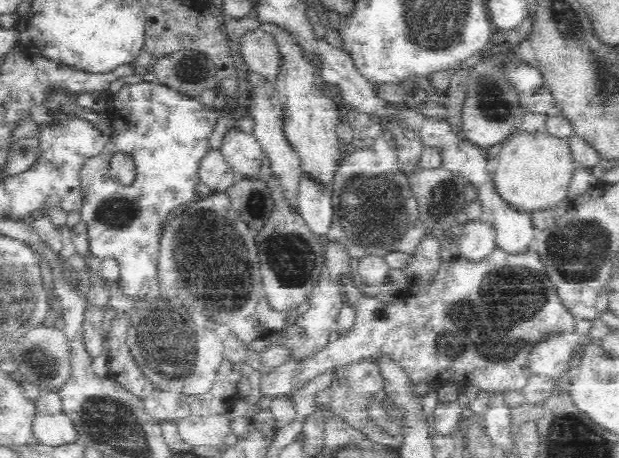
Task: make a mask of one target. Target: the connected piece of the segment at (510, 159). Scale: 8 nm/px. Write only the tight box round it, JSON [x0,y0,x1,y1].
[491,130,575,215]

